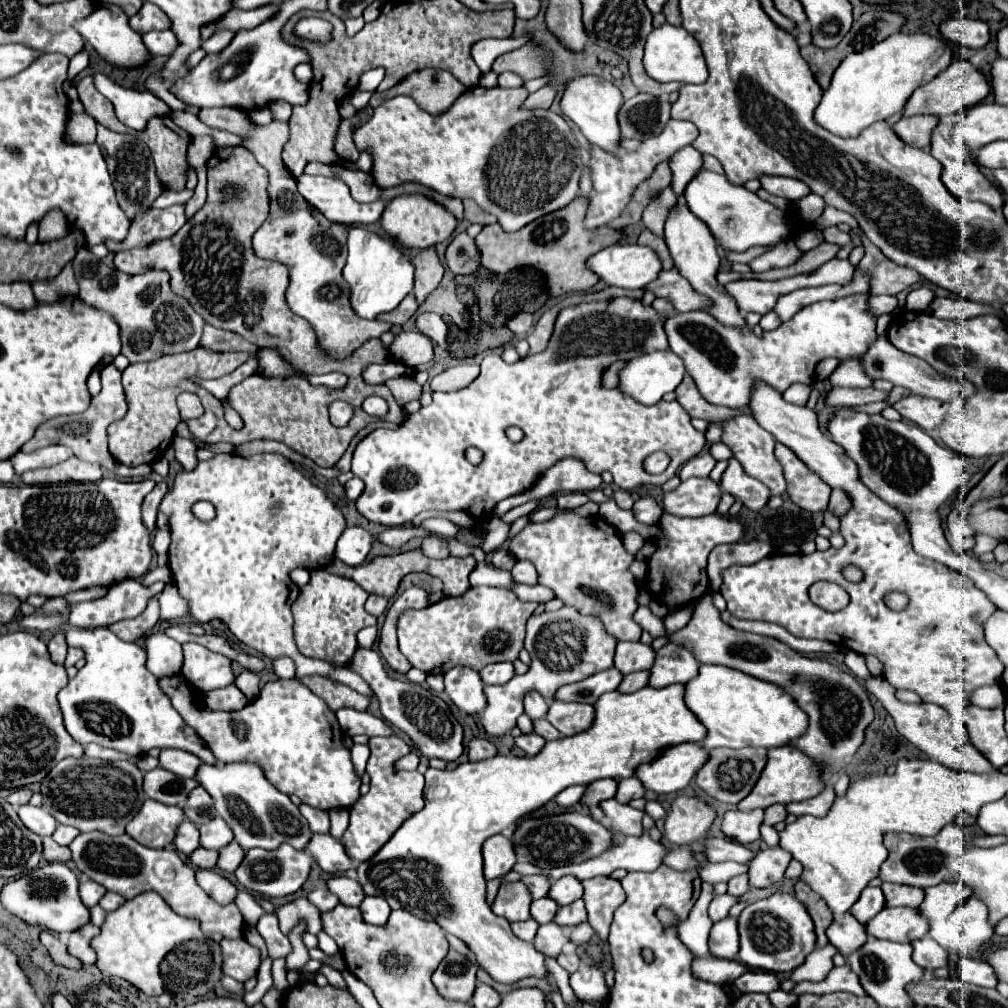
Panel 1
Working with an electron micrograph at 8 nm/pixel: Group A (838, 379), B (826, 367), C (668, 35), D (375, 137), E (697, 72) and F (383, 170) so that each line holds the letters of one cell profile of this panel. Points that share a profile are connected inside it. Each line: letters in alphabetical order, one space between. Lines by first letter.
A
B
C E
D F

